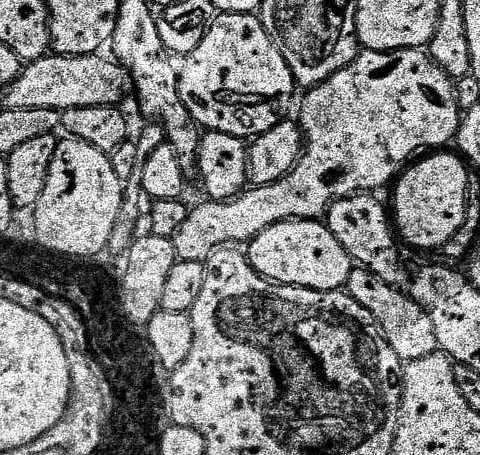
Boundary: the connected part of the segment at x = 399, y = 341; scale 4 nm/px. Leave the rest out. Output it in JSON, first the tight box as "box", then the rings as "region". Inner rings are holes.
{"box":[345,269,441,360],"region":[[[352,269],[347,274],[345,290],[362,307],[369,309],[369,313],[379,324],[385,341],[389,341],[393,353],[397,353],[400,360],[420,359],[425,355],[434,354],[440,346],[441,340],[435,333],[431,315],[416,299],[411,298],[406,290],[386,284],[385,281],[379,280],[373,273],[364,269]]]}

